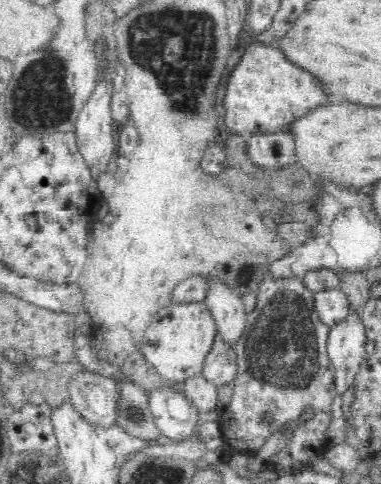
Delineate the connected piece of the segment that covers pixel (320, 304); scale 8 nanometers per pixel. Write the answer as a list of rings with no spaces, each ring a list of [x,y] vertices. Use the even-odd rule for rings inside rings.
[[[341,289],[323,290],[314,293],[315,311],[324,324],[330,328],[341,323],[353,311],[350,300]]]

